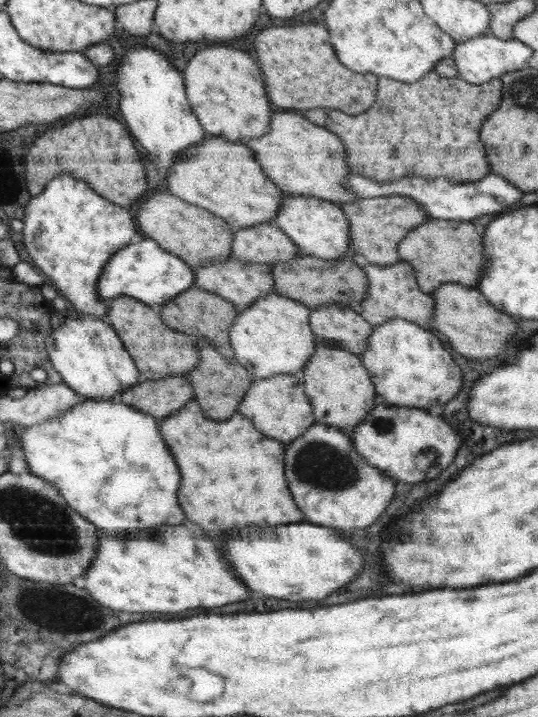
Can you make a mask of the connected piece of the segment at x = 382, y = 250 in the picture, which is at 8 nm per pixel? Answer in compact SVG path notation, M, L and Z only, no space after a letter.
M400 195L385 197L358 198L354 203L340 206L349 222L350 250L362 254L370 264L390 266L402 259L398 254L398 245L411 231L424 224L430 216L411 198Z

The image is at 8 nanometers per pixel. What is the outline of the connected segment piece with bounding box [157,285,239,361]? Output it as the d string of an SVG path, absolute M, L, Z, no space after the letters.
M193 285L158 308L157 311L165 326L174 329L176 332L187 334L193 339L208 337L220 354L223 354L230 361L235 361L234 351L229 341L229 330L239 311L229 300Z

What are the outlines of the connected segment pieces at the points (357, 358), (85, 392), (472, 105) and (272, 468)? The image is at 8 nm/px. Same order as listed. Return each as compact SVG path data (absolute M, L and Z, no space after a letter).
M315 337L313 343L315 350L300 376L303 377L305 395L313 406L315 422L350 431L377 407L375 386L360 355L333 346L331 340L325 338Z
M81 314L74 320L62 317L59 328L49 329L45 338L45 347L49 354L51 365L59 374L59 377L62 377L63 382L79 395L87 398L97 398L98 400L117 398L119 393L128 390L139 382L139 370L133 358L124 348L118 333L106 320Z
M430 72L412 84L380 78L376 104L358 118L348 118L344 112L328 108L308 110L306 118L338 134L346 146L350 172L372 178L376 183L384 180L388 183L390 178L400 180L400 176L422 176L422 164L424 178L436 178L440 174L450 182L476 182L490 172L486 148L478 132L488 114L500 106L500 100L500 78L470 86L460 78L442 78Z
M195 399L187 402L180 412L158 419L160 434L182 470L182 488L177 493L185 518L201 526L204 533L217 540L245 526L278 526L300 522L302 512L296 508L284 478L285 444L268 438L238 412L225 420L214 424L212 419L204 416Z

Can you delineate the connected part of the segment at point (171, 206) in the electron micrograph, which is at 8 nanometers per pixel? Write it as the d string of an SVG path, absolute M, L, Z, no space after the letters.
M160 191L147 198L140 206L136 220L144 237L154 240L163 250L187 262L194 273L205 265L204 262L220 261L231 256L235 235L231 227L212 212L189 204L176 195Z

